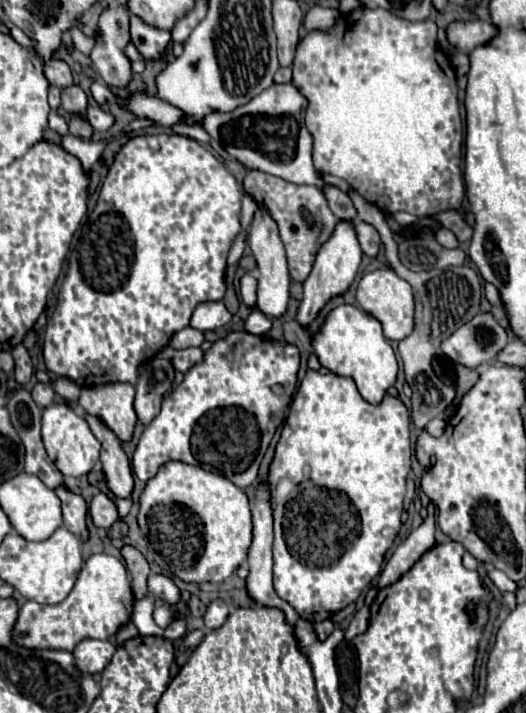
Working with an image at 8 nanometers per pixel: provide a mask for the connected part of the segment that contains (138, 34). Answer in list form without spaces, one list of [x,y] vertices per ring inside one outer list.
[[[137,16],[129,18],[129,32],[131,42],[137,46],[137,52],[143,56],[143,60],[167,60],[171,32],[151,28],[149,24],[143,24],[143,20],[139,20]]]

